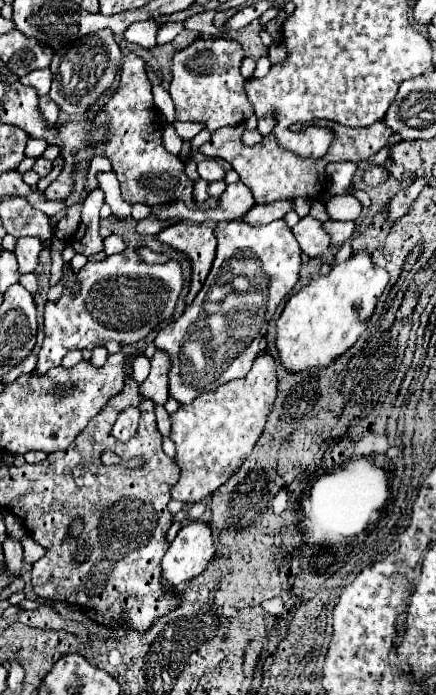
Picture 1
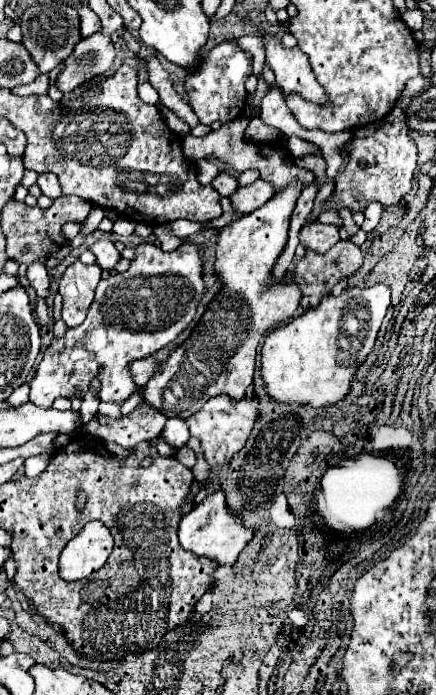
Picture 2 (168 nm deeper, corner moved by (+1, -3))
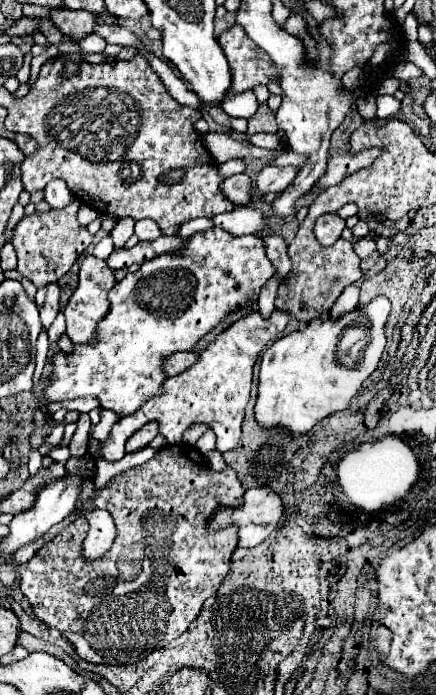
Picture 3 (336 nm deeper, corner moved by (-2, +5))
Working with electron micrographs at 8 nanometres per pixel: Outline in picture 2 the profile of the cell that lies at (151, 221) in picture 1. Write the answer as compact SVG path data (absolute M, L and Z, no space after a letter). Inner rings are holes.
M172 221L170 227L172 227L174 235L178 235L178 237L188 237L192 233L200 233L204 229L212 229L210 223L192 223L192 221Z

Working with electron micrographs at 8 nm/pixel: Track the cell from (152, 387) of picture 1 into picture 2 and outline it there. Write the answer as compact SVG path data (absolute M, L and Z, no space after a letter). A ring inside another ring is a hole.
M140 403L128 417L110 419L96 415L84 425L84 435L96 441L114 441L122 447L136 447L142 441L154 441L162 433L166 417L146 403Z

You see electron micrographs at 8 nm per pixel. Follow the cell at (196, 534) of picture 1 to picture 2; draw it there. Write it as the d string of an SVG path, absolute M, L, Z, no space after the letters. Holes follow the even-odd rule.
M222 489L210 493L202 503L198 503L180 523L180 545L200 557L216 559L220 565L234 565L240 551L248 545L248 541L254 537L254 529L246 527L240 513L234 513L226 505L226 495Z

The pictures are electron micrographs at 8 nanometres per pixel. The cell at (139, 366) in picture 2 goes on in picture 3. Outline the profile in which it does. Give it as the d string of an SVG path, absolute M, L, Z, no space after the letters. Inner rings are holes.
M191 351L185 353L173 353L167 359L163 359L163 371L165 375L179 375L181 371L185 371L187 367L191 367L197 361L197 355Z

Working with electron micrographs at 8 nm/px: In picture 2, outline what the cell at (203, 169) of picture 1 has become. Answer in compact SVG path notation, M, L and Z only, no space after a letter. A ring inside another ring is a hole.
M220 173L214 181L212 181L212 187L222 195L222 197L230 197L236 189L238 189L238 181L228 175L228 173Z

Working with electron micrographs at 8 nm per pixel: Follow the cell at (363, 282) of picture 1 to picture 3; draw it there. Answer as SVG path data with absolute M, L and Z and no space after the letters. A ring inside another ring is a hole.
M377 295L365 307L343 315L349 317L349 325L341 325L341 317L331 319L325 315L323 321L323 315L319 315L307 327L277 339L261 359L255 419L263 427L281 425L293 431L293 437L301 437L323 417L345 409L381 359L385 349L383 327L389 311L391 301L385 295Z

